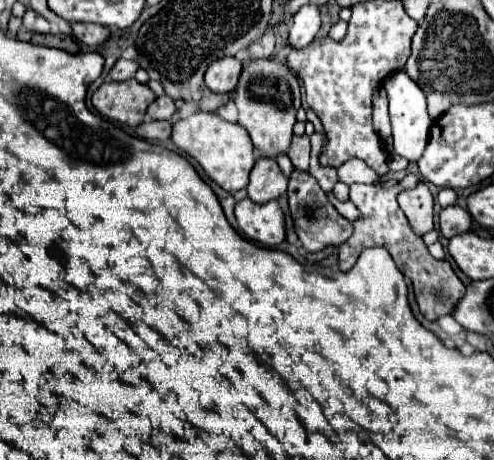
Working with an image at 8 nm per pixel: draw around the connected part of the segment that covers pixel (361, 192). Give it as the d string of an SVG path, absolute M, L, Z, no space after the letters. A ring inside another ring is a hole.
M408 174L402 182L398 182L390 190L368 186L368 184L352 184L350 186L350 200L360 210L360 218L352 222L354 234L338 248L340 270L350 270L354 266L354 262L358 260L360 252L366 248L372 248L372 246L386 248L390 252L390 256L394 258L396 266L400 268L400 272L406 278L410 278L414 294L416 294L416 302L418 302L422 314L428 320L436 320L438 316L452 312L456 300L460 300L460 296L464 294L464 284L460 282L460 278L456 276L456 272L452 270L452 266L446 260L436 260L430 256L422 236L418 236L412 230L408 218L404 216L402 208L396 202L396 196L404 188L404 184L416 184L416 182L420 182L418 176Z

